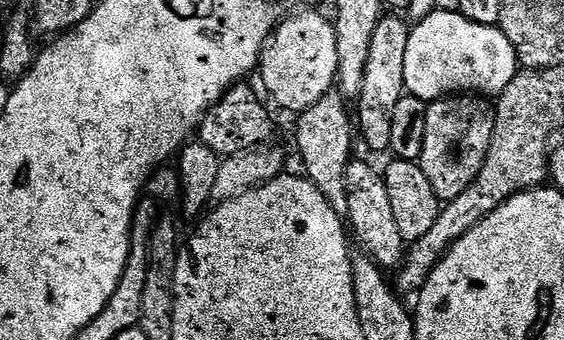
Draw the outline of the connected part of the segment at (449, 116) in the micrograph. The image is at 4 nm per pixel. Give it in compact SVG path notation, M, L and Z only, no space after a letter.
M449 95L431 102L426 111L426 143L422 143L419 164L434 187L441 203L458 199L482 171L486 155L490 151L490 139L494 135L496 110L480 95Z

